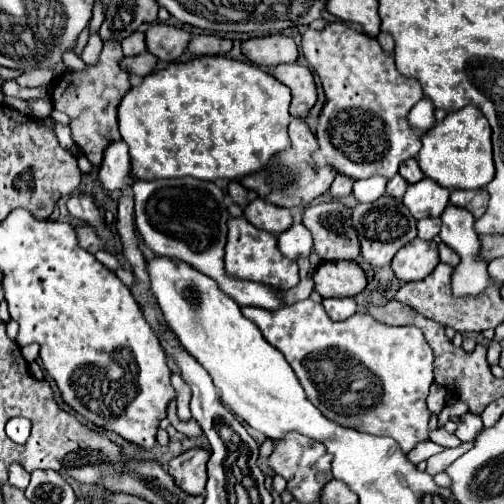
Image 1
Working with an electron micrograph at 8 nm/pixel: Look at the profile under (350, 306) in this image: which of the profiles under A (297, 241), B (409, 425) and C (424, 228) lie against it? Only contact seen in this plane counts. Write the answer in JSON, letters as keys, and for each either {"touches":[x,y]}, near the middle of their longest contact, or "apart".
{"A":"apart","B":{"touches":[334,319]},"C":"apart"}

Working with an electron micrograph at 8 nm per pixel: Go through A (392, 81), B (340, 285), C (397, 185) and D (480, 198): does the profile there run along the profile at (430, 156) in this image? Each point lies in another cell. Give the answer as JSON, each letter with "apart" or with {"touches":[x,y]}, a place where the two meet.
{"A":{"touches":[420,146]},"B":"apart","C":"apart","D":{"touches":[468,189]}}

